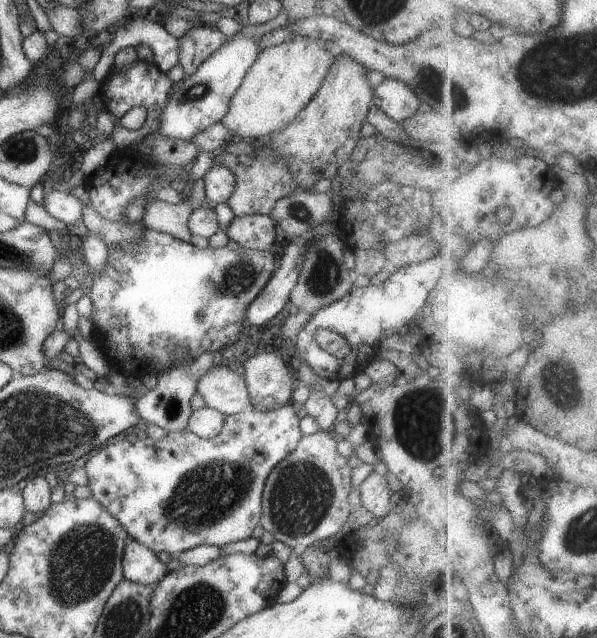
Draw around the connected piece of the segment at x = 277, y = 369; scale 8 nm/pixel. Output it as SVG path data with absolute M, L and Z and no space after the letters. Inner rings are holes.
M267 349L250 359L244 359L244 380L251 400L250 408L268 412L292 403L291 394L298 384L296 373L284 362L281 353L270 353Z

